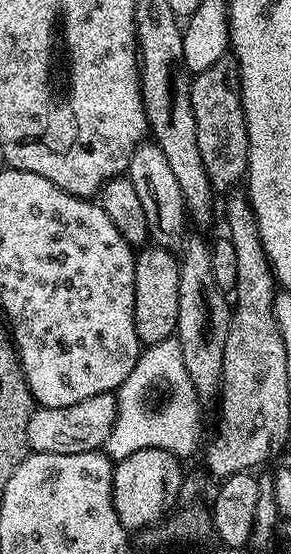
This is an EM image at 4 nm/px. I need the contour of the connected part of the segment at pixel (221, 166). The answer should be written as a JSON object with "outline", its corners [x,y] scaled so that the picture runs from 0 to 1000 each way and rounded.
{"outline":[[[804,99],[766,101],[718,126],[680,132],[656,146],[663,220],[677,220],[677,265],[691,271],[691,292],[742,348],[780,350],[808,330],[849,314],[856,242],[842,227],[842,206],[821,153],[821,114]]]}

